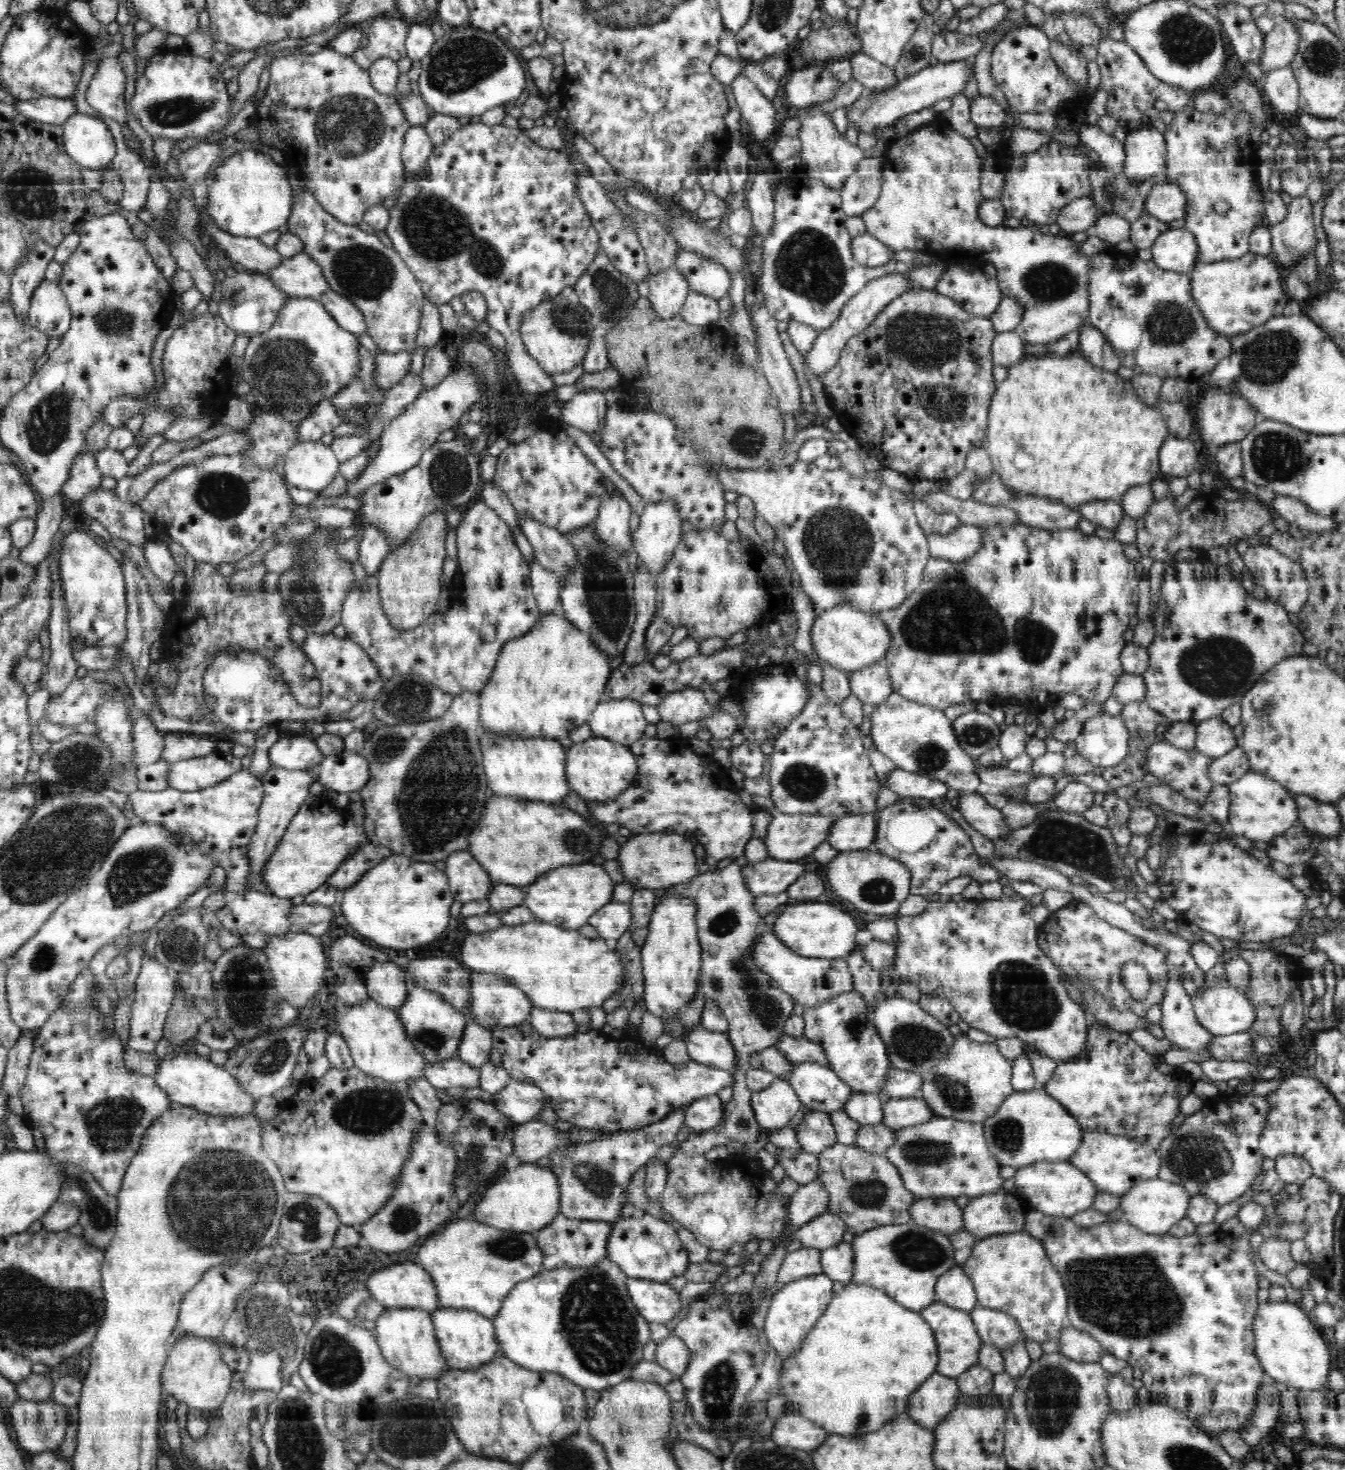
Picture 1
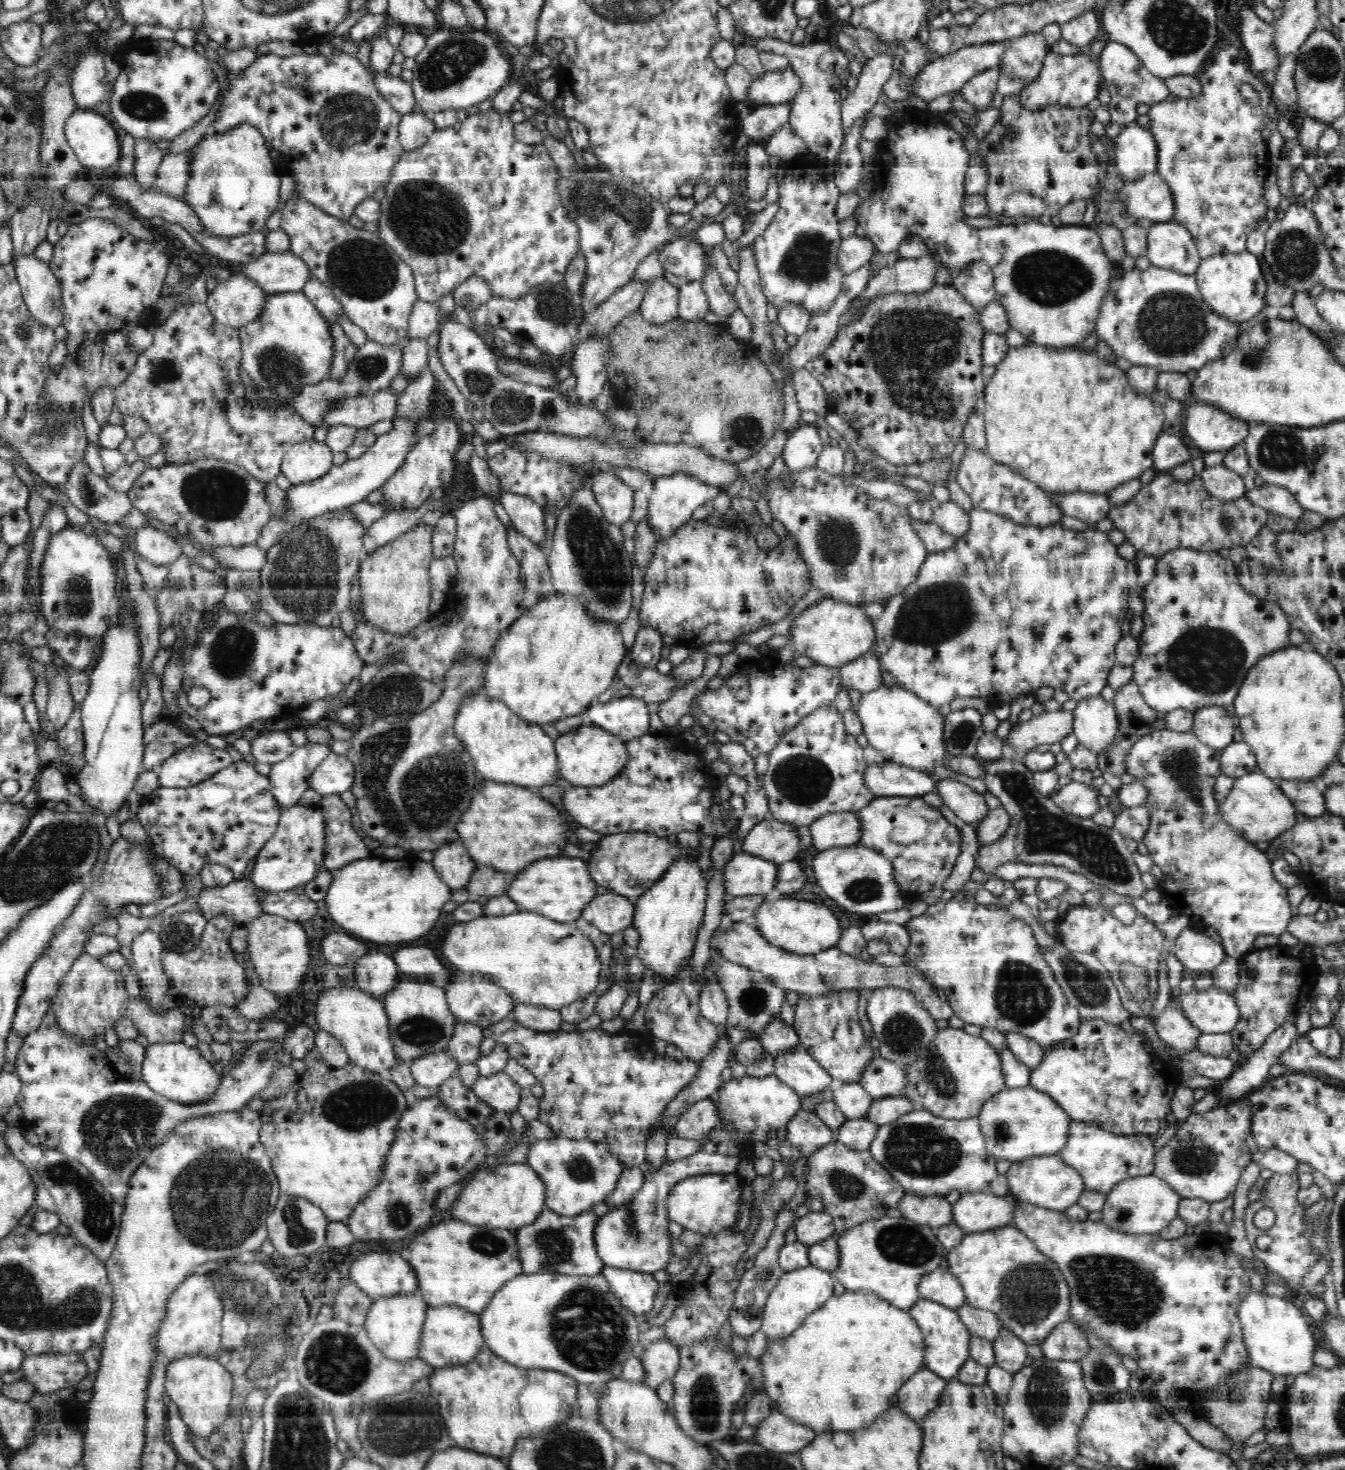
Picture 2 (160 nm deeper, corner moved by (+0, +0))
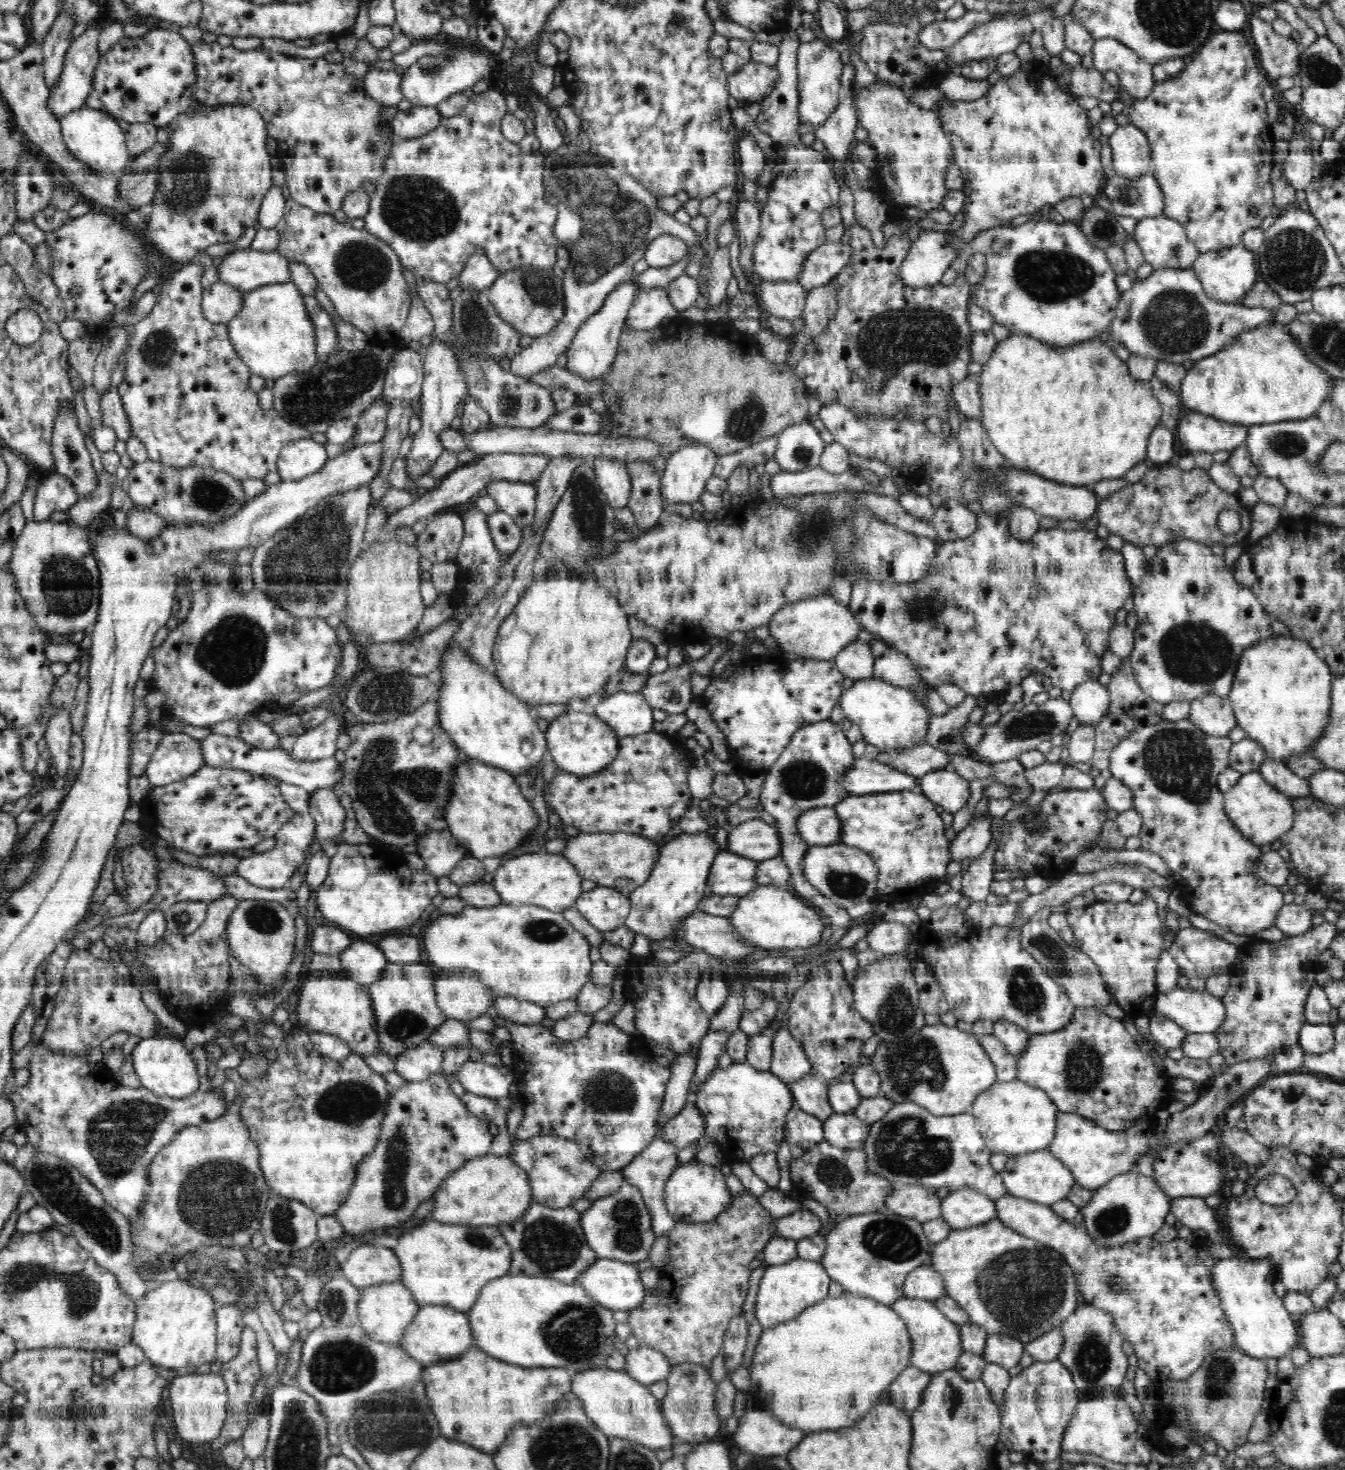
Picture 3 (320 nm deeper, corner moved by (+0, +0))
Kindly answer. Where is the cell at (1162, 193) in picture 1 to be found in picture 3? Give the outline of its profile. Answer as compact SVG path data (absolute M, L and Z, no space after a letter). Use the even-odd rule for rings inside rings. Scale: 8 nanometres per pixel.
M1152 172L1134 179L1116 175L1107 180L1102 191L1102 195L1110 199L1112 212L1117 216L1132 216L1140 220L1164 213L1164 194Z

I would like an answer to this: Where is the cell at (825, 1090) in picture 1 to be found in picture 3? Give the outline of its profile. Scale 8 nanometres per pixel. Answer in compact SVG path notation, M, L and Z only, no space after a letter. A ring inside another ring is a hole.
M784 1026L773 1038L773 1055L769 1071L786 1084L814 1074L802 1043Z

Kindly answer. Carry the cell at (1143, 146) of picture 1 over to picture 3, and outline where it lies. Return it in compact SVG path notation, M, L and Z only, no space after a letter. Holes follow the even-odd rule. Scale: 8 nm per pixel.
M1136 125L1118 126L1109 136L1108 145L1116 175L1134 179L1151 172L1151 146L1144 131Z

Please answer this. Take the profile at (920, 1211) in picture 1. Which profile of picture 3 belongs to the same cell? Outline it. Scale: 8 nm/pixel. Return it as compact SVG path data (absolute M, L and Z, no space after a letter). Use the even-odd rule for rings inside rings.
M916 1184L894 1189L886 1200L886 1207L897 1215L926 1222L941 1217L942 1200L935 1194L936 1190Z

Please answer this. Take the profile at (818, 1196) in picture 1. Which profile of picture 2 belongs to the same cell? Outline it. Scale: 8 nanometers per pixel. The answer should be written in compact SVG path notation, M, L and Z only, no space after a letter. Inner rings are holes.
M781 1210L776 1217L775 1227L766 1242L766 1246L762 1248L759 1254L755 1257L754 1267L744 1272L742 1278L739 1280L739 1287L735 1292L735 1301L731 1311L729 1312L730 1328L734 1334L750 1338L756 1330L761 1328L763 1308L766 1304L766 1299L770 1291L776 1286L780 1275L783 1271L778 1265L779 1250L785 1246L784 1236L792 1222L798 1219L794 1217L794 1210Z

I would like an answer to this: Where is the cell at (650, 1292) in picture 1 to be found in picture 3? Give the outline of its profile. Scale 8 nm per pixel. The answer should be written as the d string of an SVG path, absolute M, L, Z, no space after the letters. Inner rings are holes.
M598 1257L575 1282L600 1306L614 1311L636 1308L645 1297L637 1266L618 1260Z

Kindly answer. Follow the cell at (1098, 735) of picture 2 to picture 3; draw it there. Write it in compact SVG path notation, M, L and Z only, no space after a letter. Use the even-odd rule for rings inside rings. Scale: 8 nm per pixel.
M1086 680L1078 688L1074 688L1069 704L1073 709L1073 716L1080 724L1098 726L1106 710L1110 708L1111 695L1107 686L1102 686L1094 680Z

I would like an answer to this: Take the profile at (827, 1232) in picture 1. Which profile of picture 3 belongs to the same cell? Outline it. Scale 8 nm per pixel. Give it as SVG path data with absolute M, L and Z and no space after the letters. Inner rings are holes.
M800 1208L791 1214L777 1218L773 1225L778 1237L797 1241L815 1235L822 1228L820 1219L816 1215Z

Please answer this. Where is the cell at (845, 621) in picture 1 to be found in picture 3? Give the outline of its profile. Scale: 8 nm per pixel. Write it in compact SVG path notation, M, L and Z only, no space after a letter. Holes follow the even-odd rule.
M826 594L781 606L767 626L780 651L794 653L797 658L834 660L844 648L848 648L848 644L858 640L861 622L848 606Z

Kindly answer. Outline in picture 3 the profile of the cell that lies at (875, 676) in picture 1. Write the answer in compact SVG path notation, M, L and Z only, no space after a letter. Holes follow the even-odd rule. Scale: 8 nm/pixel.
M860 640L848 644L848 648L844 648L833 662L845 678L854 681L873 679L874 656L870 645Z

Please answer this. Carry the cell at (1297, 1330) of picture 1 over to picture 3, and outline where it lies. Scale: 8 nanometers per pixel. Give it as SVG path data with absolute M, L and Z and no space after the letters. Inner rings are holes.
M1242 1258L1218 1259L1211 1273L1212 1286L1234 1331L1235 1347L1248 1356L1265 1360L1269 1357L1279 1360L1299 1346L1297 1317L1289 1313L1282 1299L1274 1293L1273 1273L1266 1260Z

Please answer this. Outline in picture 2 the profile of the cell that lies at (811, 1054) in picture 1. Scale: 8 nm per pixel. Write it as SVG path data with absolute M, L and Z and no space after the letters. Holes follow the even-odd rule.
M779 1016L763 1028L757 1039L762 1043L763 1050L774 1058L799 1045L799 1036L794 1027L782 1021Z

